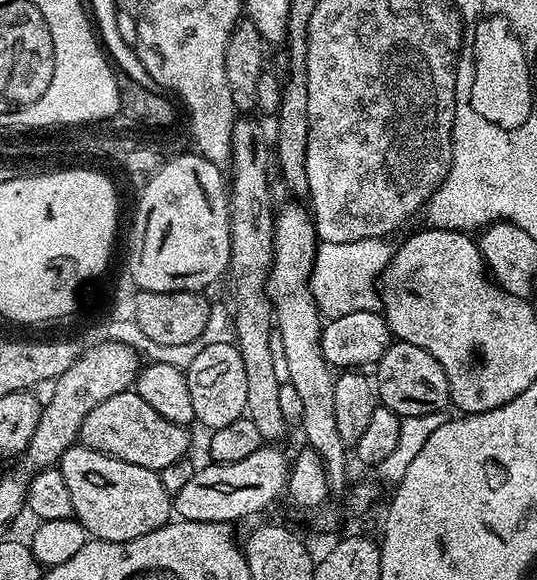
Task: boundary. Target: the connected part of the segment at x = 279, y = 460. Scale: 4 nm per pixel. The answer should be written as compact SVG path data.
M265 444L260 447L260 449L250 452L250 456L246 456L246 460L241 462L218 462L215 464L207 464L208 466L201 465L194 472L194 476L190 476L190 480L187 484L179 490L174 496L174 514L177 519L183 520L185 522L226 522L229 524L236 524L239 518L248 518L251 514L260 514L276 497L283 495L285 493L286 487L288 485L288 471L290 469L290 458L289 455L284 455L282 451L275 450L277 448L272 444Z

